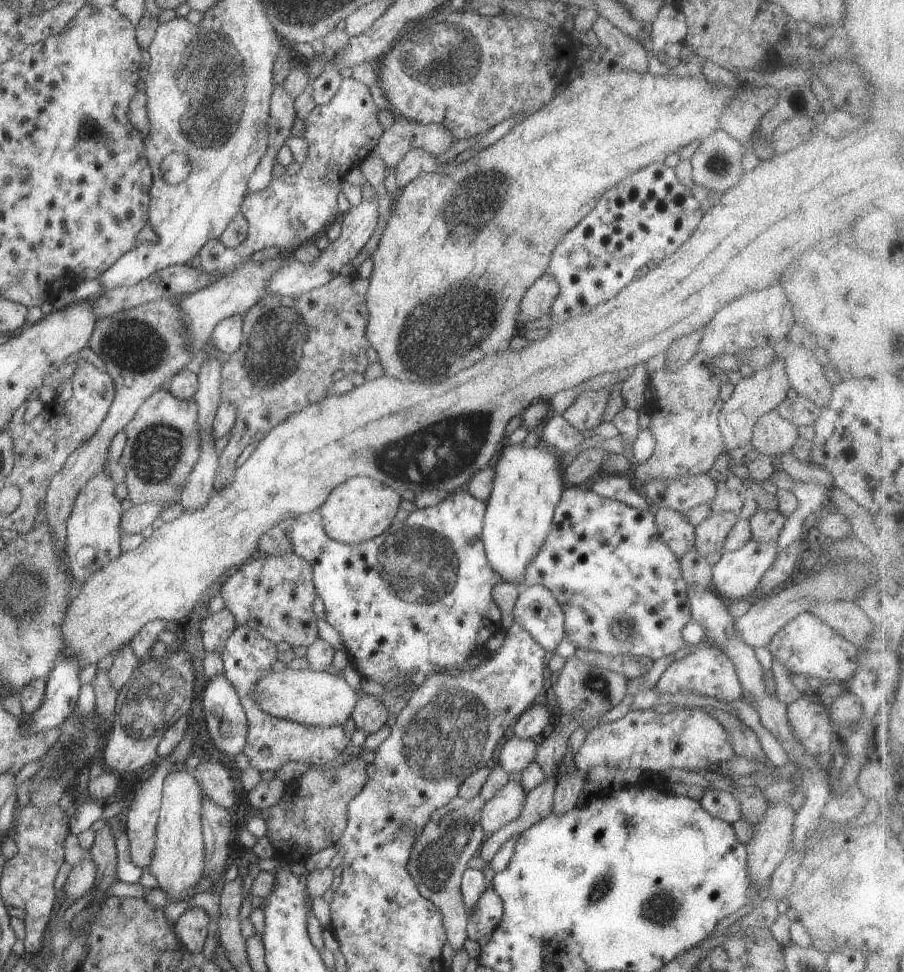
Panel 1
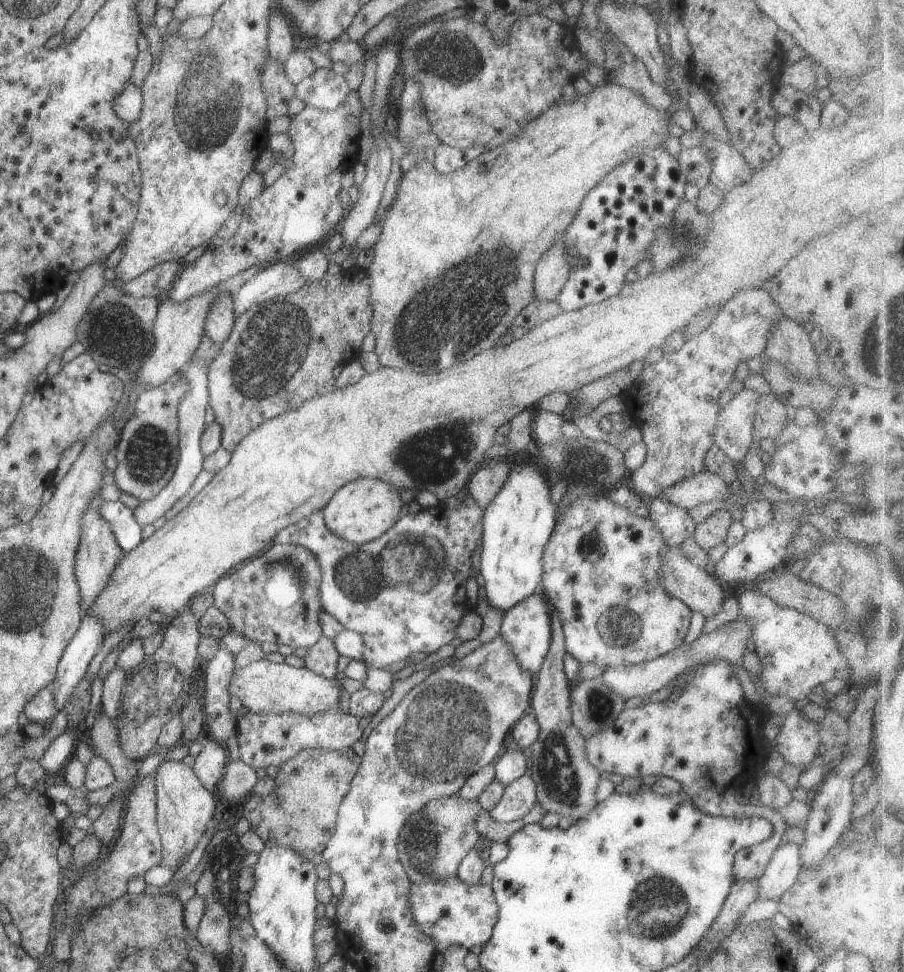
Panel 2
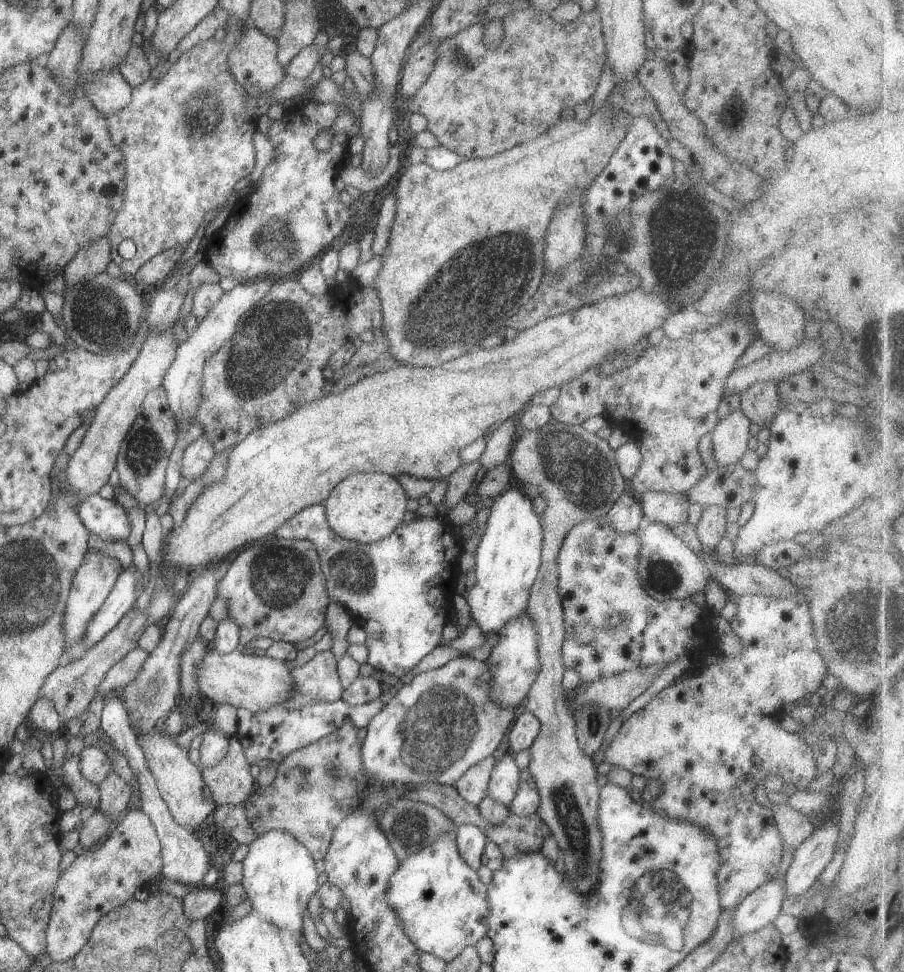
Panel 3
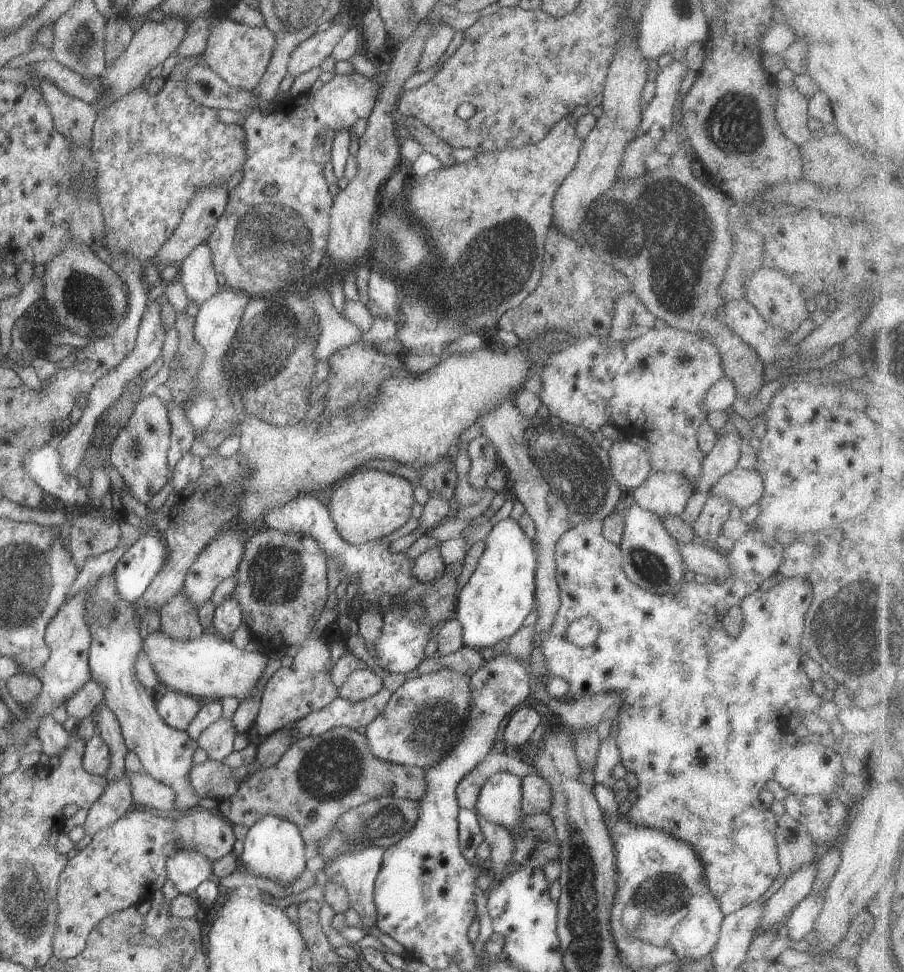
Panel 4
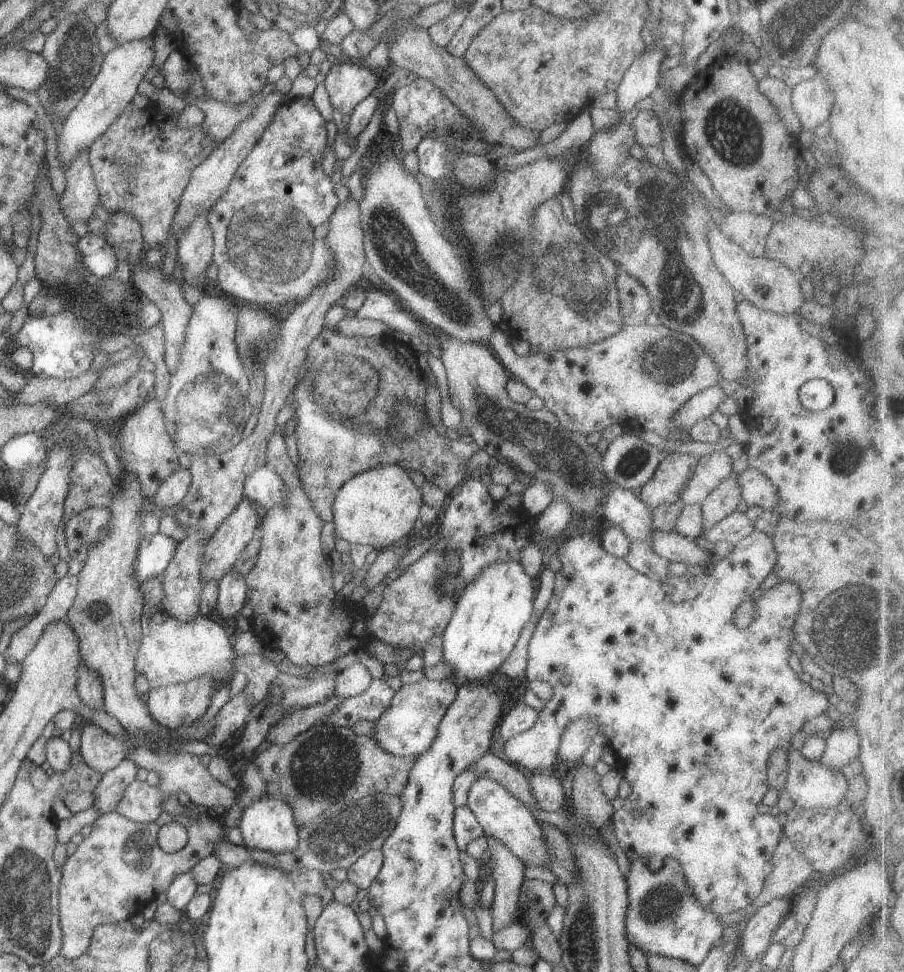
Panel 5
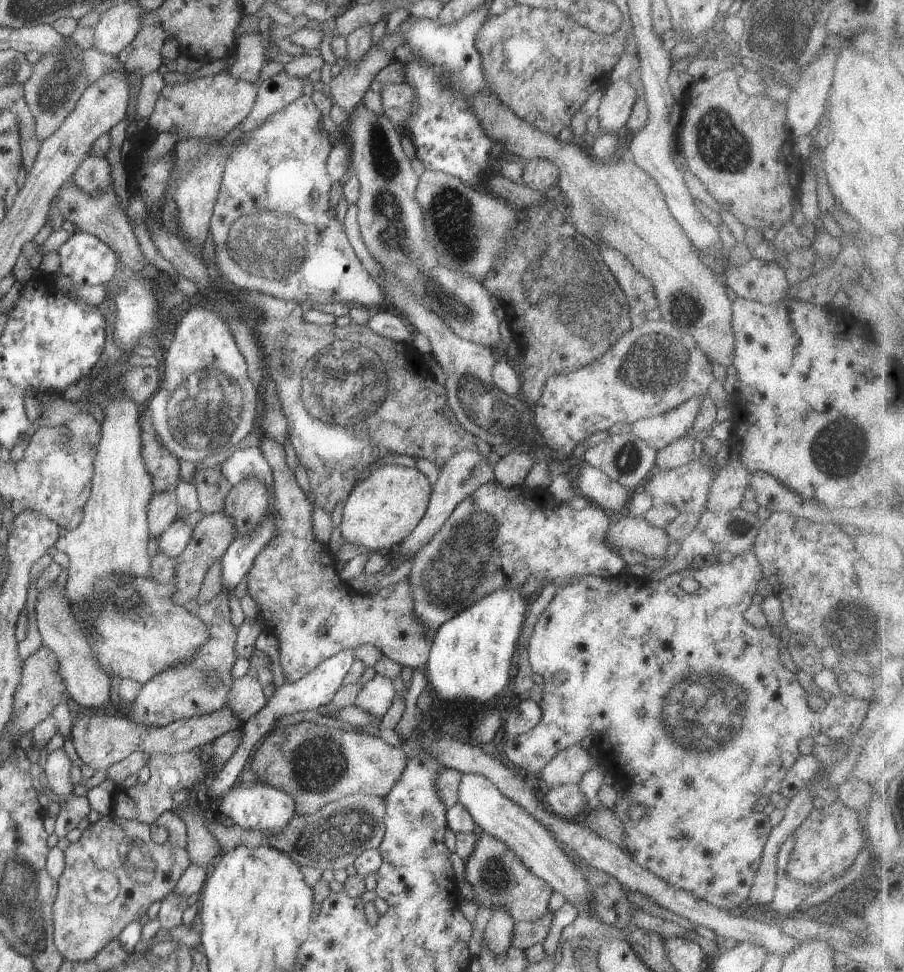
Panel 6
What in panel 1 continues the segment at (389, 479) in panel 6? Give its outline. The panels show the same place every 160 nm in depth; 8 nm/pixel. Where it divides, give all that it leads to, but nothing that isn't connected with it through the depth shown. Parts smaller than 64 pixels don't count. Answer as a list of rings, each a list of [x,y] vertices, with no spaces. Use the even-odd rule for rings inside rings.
[[[358,476],[339,484],[317,511],[322,517],[324,530],[331,539],[356,544],[370,540],[390,528],[400,508],[400,496],[401,492],[377,480]]]

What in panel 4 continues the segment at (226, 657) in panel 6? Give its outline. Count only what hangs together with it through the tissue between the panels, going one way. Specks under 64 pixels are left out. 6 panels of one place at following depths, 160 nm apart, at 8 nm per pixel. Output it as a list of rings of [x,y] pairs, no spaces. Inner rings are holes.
[[[172,689],[163,690],[157,695],[156,702],[157,711],[164,722],[179,731],[186,731],[200,710],[200,704],[192,696]]]

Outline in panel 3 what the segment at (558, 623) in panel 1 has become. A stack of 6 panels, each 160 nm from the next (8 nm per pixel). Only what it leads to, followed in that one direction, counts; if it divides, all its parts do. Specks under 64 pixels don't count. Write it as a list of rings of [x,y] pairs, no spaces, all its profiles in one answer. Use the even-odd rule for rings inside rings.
[[[528,614],[509,620],[498,632],[499,640],[486,660],[492,667],[491,697],[503,707],[517,708],[527,697],[540,672],[537,630]]]

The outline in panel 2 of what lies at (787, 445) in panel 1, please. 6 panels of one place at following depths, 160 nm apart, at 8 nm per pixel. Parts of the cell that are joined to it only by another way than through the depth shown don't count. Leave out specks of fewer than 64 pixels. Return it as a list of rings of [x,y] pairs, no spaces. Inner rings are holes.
[[[761,394],[754,418],[754,432],[752,436],[756,439],[764,440],[779,436],[791,418],[791,410],[777,399],[773,394]]]

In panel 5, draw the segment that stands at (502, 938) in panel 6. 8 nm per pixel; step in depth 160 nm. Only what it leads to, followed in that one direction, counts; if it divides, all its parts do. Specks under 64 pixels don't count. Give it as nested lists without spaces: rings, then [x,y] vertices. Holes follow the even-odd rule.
[[[486,834],[491,867],[489,878],[494,880],[494,901],[489,909],[493,930],[501,929],[516,920],[519,910],[521,886],[524,882],[525,864],[500,840]]]

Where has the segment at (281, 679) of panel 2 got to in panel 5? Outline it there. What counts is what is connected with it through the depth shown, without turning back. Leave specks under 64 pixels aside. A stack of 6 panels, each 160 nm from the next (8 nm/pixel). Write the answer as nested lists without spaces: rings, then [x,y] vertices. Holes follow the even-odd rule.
[[[162,604],[143,605],[143,637],[135,660],[138,674],[146,675],[152,689],[178,683],[190,683],[210,675],[219,685],[230,682],[237,653],[233,649],[232,630],[214,616],[200,614],[193,621],[182,622],[165,612]]]

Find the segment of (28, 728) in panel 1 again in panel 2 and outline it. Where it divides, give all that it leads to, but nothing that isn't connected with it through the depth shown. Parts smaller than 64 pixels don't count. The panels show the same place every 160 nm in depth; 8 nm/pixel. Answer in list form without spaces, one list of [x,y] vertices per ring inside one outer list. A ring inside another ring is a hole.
[[[86,614],[81,618],[79,629],[70,640],[55,676],[55,707],[58,712],[67,708],[81,680],[85,679],[90,661],[97,655],[104,640],[103,626]]]

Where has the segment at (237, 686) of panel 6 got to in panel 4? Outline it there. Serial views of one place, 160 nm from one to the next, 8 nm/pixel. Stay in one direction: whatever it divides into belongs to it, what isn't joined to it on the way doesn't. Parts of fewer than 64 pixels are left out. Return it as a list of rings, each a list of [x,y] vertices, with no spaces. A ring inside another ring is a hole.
[[[220,718],[200,734],[197,743],[210,759],[220,762],[234,751],[232,745],[236,735],[233,722]]]

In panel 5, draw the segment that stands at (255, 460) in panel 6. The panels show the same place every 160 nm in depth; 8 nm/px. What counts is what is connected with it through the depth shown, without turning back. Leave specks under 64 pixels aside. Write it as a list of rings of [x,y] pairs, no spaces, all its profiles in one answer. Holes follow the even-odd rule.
[[[267,465],[257,468],[246,478],[244,494],[262,512],[273,509],[285,499],[285,482],[282,477]]]

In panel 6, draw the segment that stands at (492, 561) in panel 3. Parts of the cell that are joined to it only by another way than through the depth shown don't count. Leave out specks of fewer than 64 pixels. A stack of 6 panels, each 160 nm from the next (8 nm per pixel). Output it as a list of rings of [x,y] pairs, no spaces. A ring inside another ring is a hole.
[[[501,588],[479,598],[471,607],[465,608],[460,614],[456,613],[456,616],[436,629],[429,659],[426,661],[426,672],[427,681],[444,702],[470,700],[478,704],[488,704],[506,689],[515,668],[516,642],[519,641],[519,634],[523,629],[527,606],[528,598],[522,594],[521,588]]]

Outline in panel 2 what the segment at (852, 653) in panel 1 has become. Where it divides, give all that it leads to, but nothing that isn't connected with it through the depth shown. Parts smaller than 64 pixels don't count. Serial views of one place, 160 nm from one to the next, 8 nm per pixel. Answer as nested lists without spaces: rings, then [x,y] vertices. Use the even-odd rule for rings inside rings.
[[[752,587],[742,592],[737,600],[740,605],[739,617],[751,624],[751,638],[757,646],[755,652],[761,660],[762,682],[768,696],[787,696],[802,703],[818,684],[833,678],[842,680],[850,677],[851,669],[848,668],[848,660],[844,658],[844,653],[840,652],[839,641],[836,640],[830,626],[797,610],[780,606],[776,601]]]

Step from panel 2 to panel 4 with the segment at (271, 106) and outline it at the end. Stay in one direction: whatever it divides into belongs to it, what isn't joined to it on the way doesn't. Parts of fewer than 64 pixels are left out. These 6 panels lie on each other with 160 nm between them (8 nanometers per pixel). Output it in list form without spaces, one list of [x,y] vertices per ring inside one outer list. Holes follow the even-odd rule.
[[[212,11],[211,14],[214,27],[203,52],[207,66],[217,72],[230,86],[254,91],[273,55],[276,44],[273,32],[266,26],[248,26],[226,16],[219,18]]]

